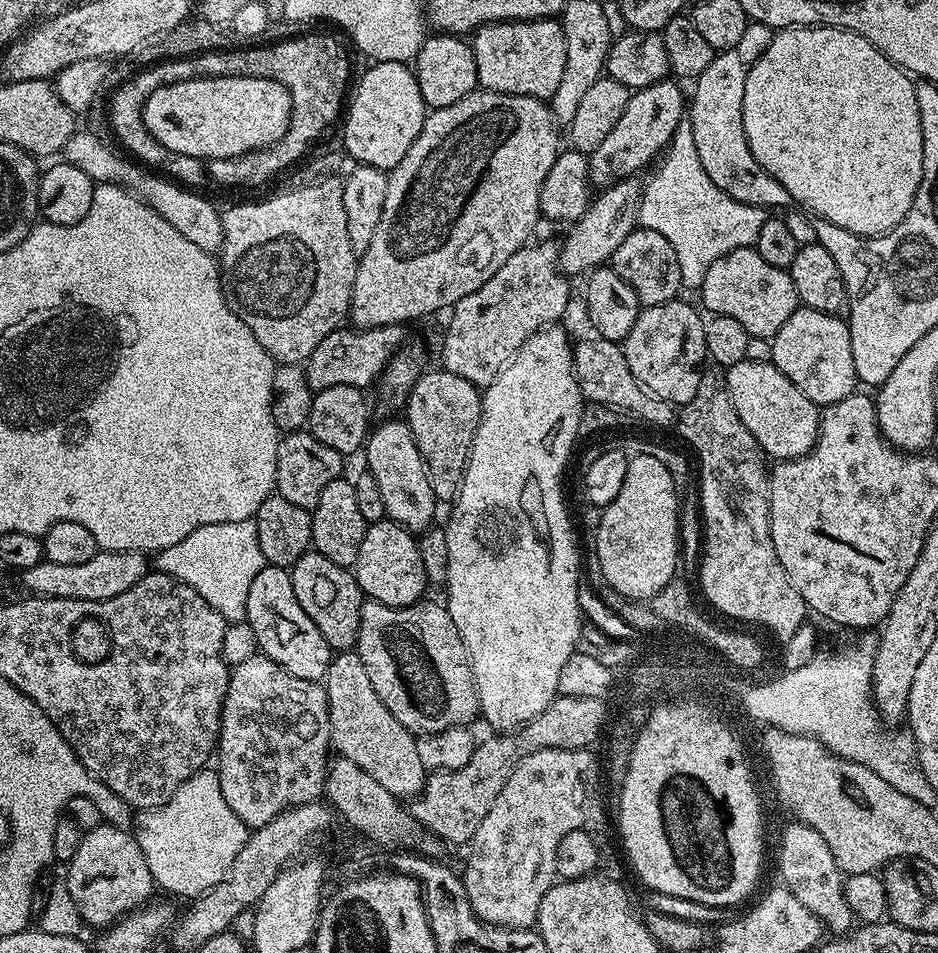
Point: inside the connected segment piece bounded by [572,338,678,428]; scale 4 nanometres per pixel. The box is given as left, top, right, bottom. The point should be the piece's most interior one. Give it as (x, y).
(601, 372)

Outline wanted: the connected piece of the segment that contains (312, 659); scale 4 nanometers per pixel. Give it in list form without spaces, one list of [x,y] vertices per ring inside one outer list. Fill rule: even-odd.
[[[265,564],[258,578],[254,578],[250,595],[246,597],[246,622],[250,630],[254,630],[257,649],[294,674],[294,678],[320,682],[327,676],[334,650],[326,638],[318,634],[318,626],[310,622],[310,614],[298,606],[289,569]]]

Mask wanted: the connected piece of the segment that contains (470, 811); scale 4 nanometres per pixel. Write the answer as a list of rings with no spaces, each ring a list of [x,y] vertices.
[[[557,695],[538,718],[534,718],[523,728],[511,734],[492,734],[489,740],[481,739],[477,743],[474,754],[466,766],[449,772],[433,772],[425,779],[424,788],[419,796],[411,801],[410,811],[420,827],[439,836],[441,841],[463,845],[471,841],[474,830],[482,826],[482,818],[490,814],[490,806],[494,806],[494,798],[502,786],[506,786],[506,778],[530,754],[543,748],[561,748],[562,750],[591,749],[592,743],[605,731],[604,700],[594,698],[570,698]]]

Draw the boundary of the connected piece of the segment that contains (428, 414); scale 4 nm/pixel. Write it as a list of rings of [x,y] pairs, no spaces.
[[[443,370],[425,371],[406,394],[406,423],[414,434],[418,454],[422,454],[424,464],[428,468],[430,486],[437,501],[452,502],[460,495],[460,484],[464,481],[472,439],[480,421],[481,399],[481,389],[466,382],[466,378],[458,378],[458,374],[450,374]]]

